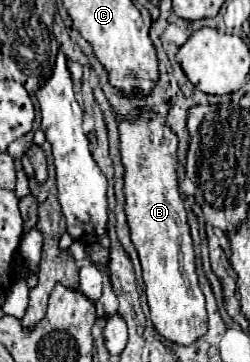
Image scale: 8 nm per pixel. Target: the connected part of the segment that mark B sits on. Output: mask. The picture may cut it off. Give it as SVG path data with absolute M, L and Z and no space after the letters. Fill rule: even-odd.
M141 109L137 119L119 119L119 149L125 181L125 215L131 241L143 267L143 283L151 309L151 321L159 335L177 345L189 345L207 333L205 297L197 283L195 253L187 211L179 193L179 139L153 109Z

